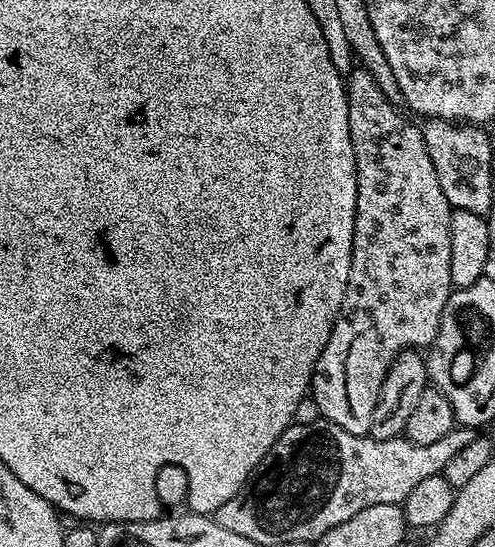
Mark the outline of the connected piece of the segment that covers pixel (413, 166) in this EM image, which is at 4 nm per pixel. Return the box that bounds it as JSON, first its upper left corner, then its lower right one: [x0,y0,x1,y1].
[310,69,454,435]

